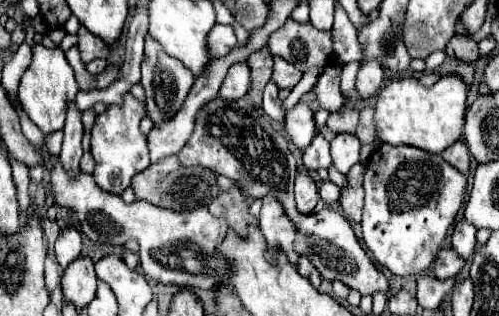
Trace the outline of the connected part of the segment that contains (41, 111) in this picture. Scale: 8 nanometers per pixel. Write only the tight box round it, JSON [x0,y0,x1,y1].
[18,33,78,133]

